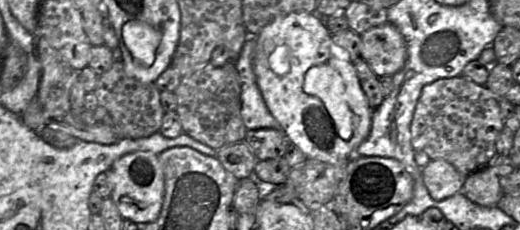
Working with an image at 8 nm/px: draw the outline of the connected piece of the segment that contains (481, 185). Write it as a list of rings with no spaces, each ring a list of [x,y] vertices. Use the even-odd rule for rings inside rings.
[[[489,166],[478,169],[467,176],[461,193],[478,205],[495,207],[503,195],[499,178]]]

